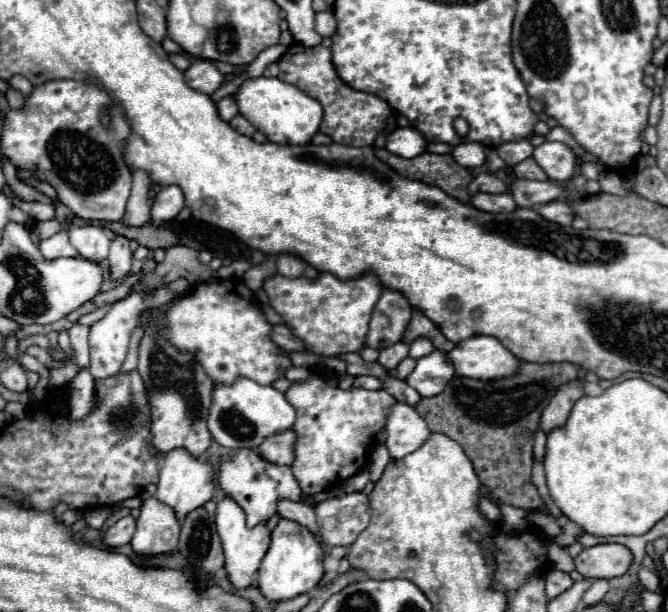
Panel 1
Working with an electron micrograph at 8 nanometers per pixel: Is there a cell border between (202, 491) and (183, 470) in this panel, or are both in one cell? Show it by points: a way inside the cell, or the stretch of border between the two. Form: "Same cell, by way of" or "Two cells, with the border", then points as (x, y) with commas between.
Same cell, by way of (189, 488)

